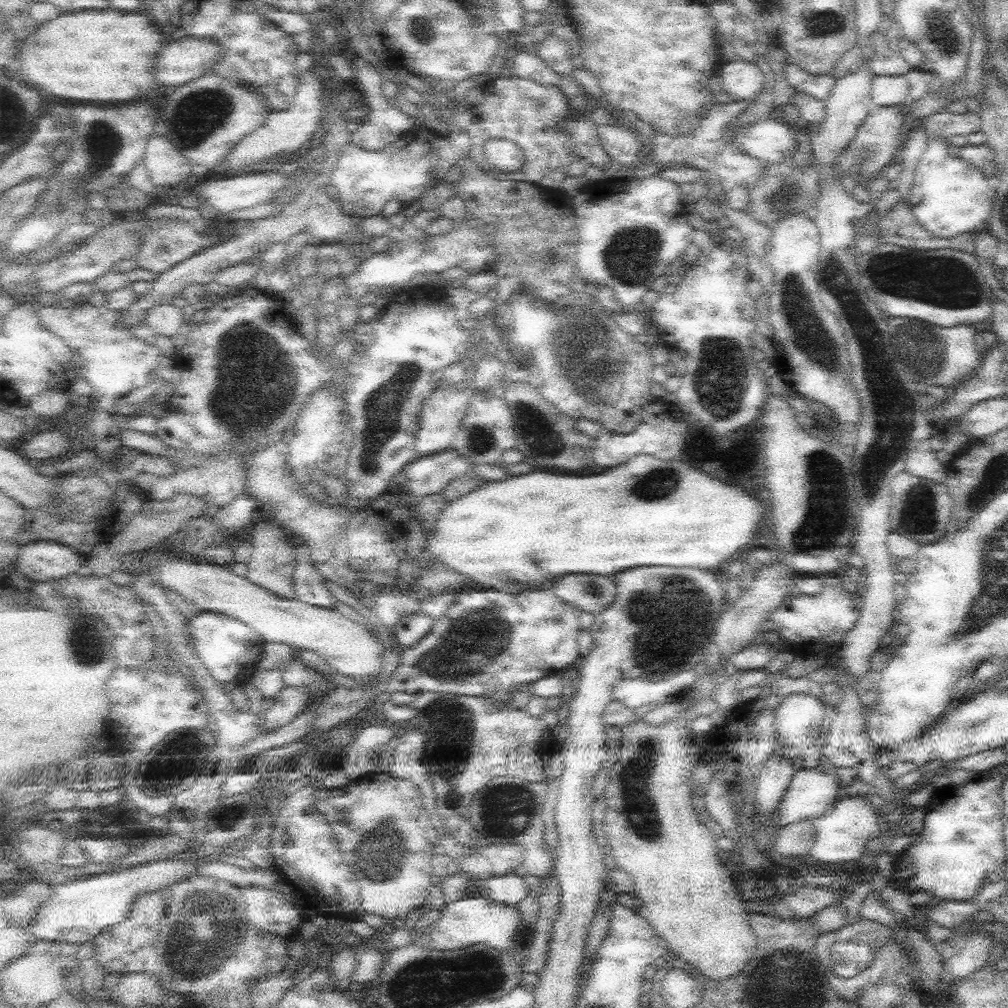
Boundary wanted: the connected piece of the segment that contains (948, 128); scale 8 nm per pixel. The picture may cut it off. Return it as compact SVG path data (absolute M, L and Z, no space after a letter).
M948 108L926 117L925 131L928 139L940 135L949 139L951 136L968 136L981 129L982 118L978 112L952 114Z

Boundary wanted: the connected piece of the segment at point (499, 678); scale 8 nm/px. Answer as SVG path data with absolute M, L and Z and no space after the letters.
M469 586L466 590L459 592L452 606L446 611L446 614L435 621L430 632L422 638L420 642L417 642L414 646L403 649L401 652L401 662L412 662L413 676L412 682L408 682L402 692L407 692L408 694L426 691L454 692L454 694L460 696L490 697L492 701L499 702L500 704L508 702L511 700L511 694L514 689L517 689L519 686L533 684L533 682L545 676L558 675L561 670L564 670L568 665L572 665L573 662L577 660L579 657L578 637L581 631L581 612L582 610L580 610L578 606L563 602L562 599L554 593L552 586L540 586L540 588L534 588L534 590L526 590L526 592L522 594L502 593L494 589L473 590L471 586Z

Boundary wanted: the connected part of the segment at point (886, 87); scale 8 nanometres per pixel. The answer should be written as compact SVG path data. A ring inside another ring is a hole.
M906 75L875 76L871 84L870 112L876 112L886 106L904 104L909 93Z

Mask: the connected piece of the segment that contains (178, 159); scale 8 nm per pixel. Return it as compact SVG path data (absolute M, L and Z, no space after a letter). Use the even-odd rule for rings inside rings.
M153 134L147 142L143 161L155 186L173 186L187 182L193 164L164 134Z

